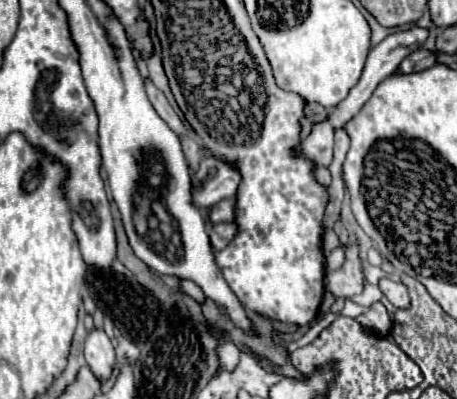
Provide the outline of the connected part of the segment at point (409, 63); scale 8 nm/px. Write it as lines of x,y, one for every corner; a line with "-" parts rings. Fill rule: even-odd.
418,48
416,52
412,52
410,56
406,56
402,60
398,70
406,72
406,74
410,74
410,72
422,72
422,70
434,66
436,56
438,56
438,52
432,52
432,50
426,50
426,48

